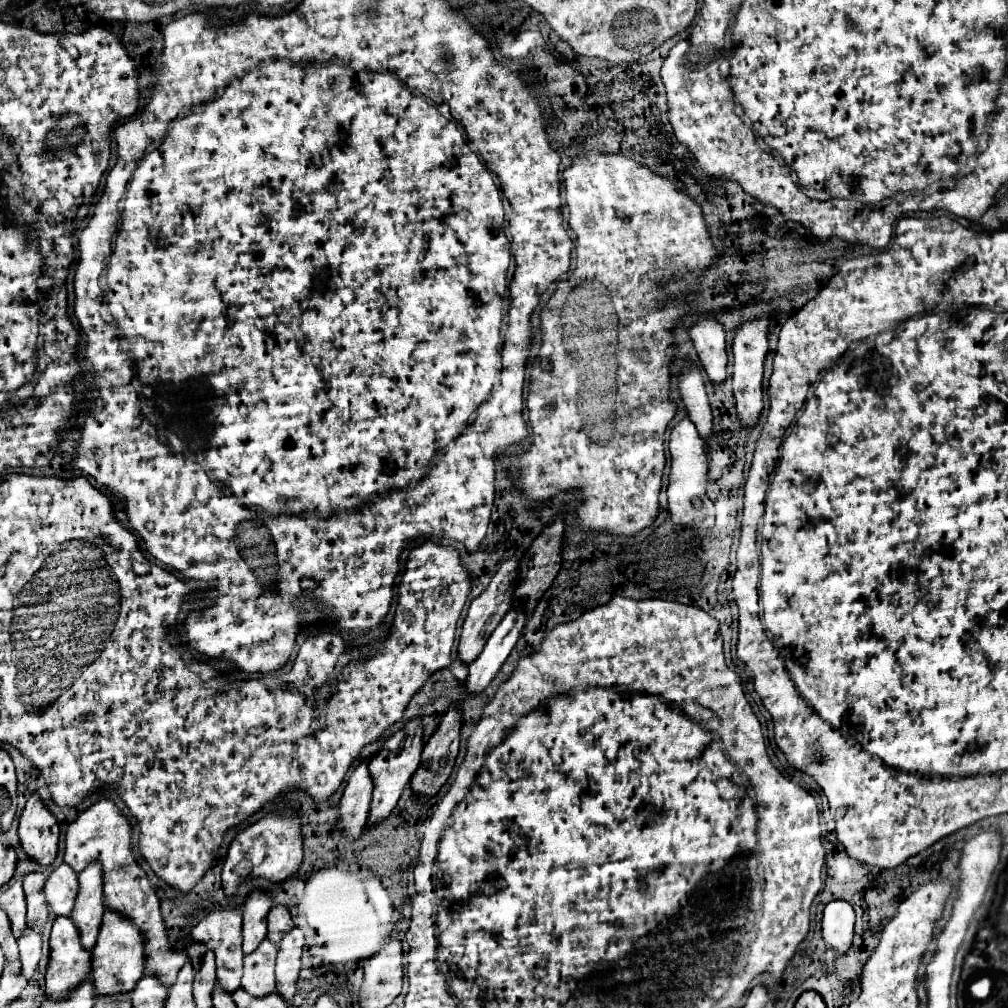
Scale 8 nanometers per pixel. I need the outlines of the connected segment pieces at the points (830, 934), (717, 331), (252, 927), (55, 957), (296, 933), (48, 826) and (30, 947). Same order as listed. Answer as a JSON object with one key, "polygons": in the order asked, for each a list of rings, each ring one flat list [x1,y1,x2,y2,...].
{"polygons":[[[832,901,824,907,822,937,840,955,852,945,854,935,854,909,846,901]],[[714,315,698,321,694,327,690,327,690,337,694,341,696,353,700,357,700,363,710,379,712,385,722,385,726,381,726,341,724,341,724,329,716,321]],[[262,893,262,897,248,897,244,903,244,953,252,953,266,937,266,915,272,907,272,899]],[[56,917,50,935,46,995,66,999,90,975,90,953,80,945,80,933,70,917]],[[300,929,288,931,278,945,276,991,284,997,284,1001,288,1005,292,1005,292,999,296,995,296,981,298,981,298,973,302,969,300,957,302,957,304,947,306,947,306,941,304,941,304,935]],[[36,793,30,797,30,801,22,811,18,835,20,835,20,845,24,853,32,861,40,863,42,867,48,867,54,863,58,853,60,825]],[[26,927,26,931,22,933,22,937,18,939,20,945,20,963,22,963,22,975,26,979,32,979,34,969,38,967,40,961,40,951,42,951,42,939,40,935,32,929]]]}

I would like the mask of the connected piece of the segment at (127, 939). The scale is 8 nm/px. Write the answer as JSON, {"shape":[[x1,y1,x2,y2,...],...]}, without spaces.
{"shape":[[106,911,100,927,96,947,92,949,92,983,96,995,122,995,130,993,144,977,144,937,132,921,120,913]]}

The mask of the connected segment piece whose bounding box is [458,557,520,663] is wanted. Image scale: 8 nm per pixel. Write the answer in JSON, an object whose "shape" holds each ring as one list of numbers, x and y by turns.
{"shape":[[512,557,508,561,504,561,498,569,498,573,492,577,488,589,476,597,470,603,468,609,468,617,464,619,462,625,462,635,460,635,460,645,458,645,458,659,462,663,472,663,472,659,476,659,476,655,480,655,480,651,484,649,484,643,488,641,488,637,492,635,492,631,498,627,498,623,504,619,504,615,510,611,510,603,512,603,512,591,516,587,516,569,518,569,518,559]]}

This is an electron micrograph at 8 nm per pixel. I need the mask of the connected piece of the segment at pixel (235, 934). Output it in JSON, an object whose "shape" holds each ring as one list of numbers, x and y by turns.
{"shape":[[228,909,220,913,208,913,194,929,192,929,192,941,204,943,210,951,216,955,216,981,218,985,232,993,240,987,242,979,242,913,240,909]]}

